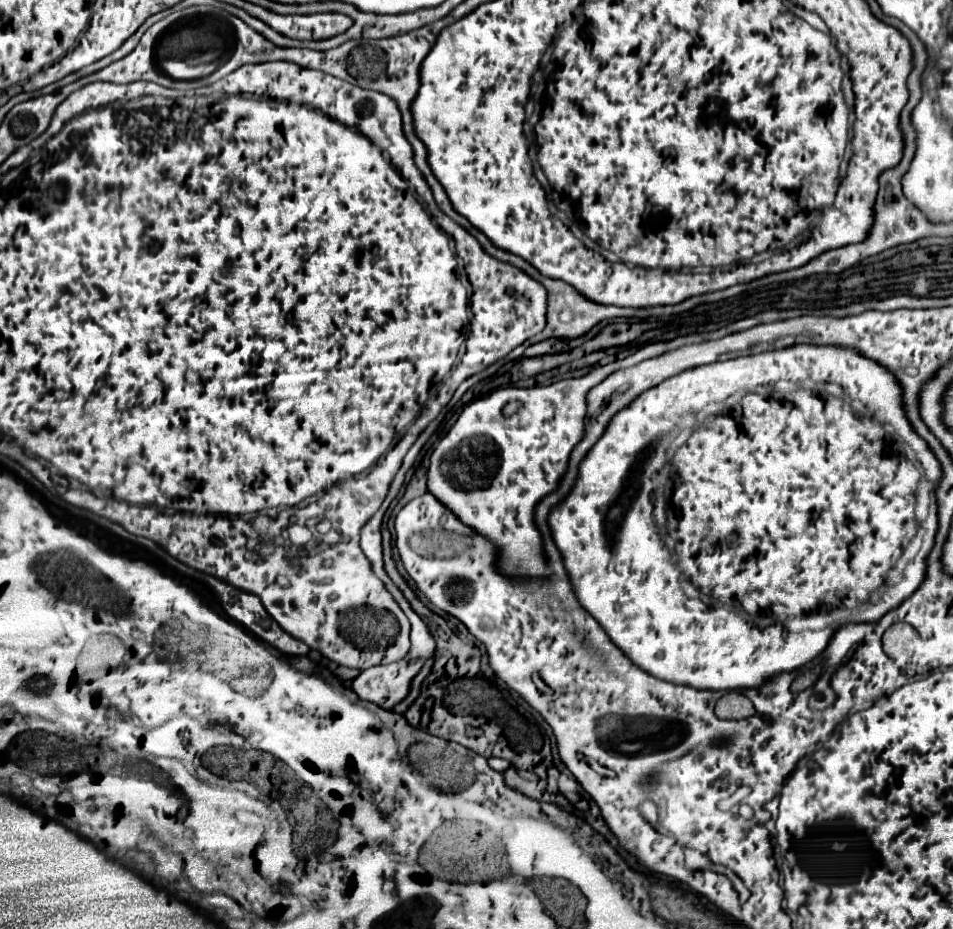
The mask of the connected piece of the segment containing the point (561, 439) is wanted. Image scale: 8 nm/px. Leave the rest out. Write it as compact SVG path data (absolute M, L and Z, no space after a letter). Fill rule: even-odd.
M766 309L766 311L760 311L760 313L752 315L752 317L740 319L736 323L730 323L730 325L720 327L714 331L692 333L692 335L676 337L672 341L658 341L658 343L644 345L634 355L630 355L630 357L626 357L622 361L614 361L614 363L596 367L596 369L592 369L584 377L562 379L558 383L552 383L552 385L548 386L535 385L531 388L510 386L499 388L488 394L488 397L482 397L482 399L470 403L462 411L462 415L458 417L454 427L448 431L448 435L438 443L438 447L434 449L434 453L430 457L428 491L436 499L440 499L454 515L458 515L466 525L474 527L476 531L486 535L494 545L498 545L498 549L500 549L500 559L498 561L500 561L500 567L502 567L504 573L508 573L508 575L546 575L544 555L542 555L542 541L540 541L538 529L534 525L534 505L544 495L548 495L550 491L556 489L562 473L566 471L568 455L570 455L572 447L584 435L586 393L596 383L606 379L612 371L618 371L618 369L624 369L624 367L632 367L632 365L636 365L636 363L640 363L644 359L662 355L662 353L672 351L676 347L682 347L682 345L688 345L688 343L717 340L724 337L726 333L744 331L744 329L750 329L750 327L754 327L758 323L782 321L782 319L798 317L798 315L804 315L804 313L808 313L808 311L806 309L786 309L786 311L784 309ZM488 491L498 491L498 499L494 499L494 503L488 503Z

